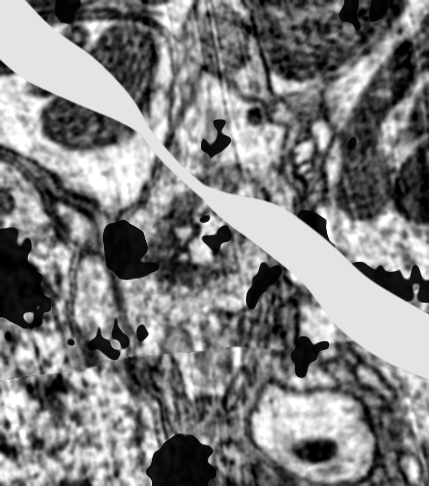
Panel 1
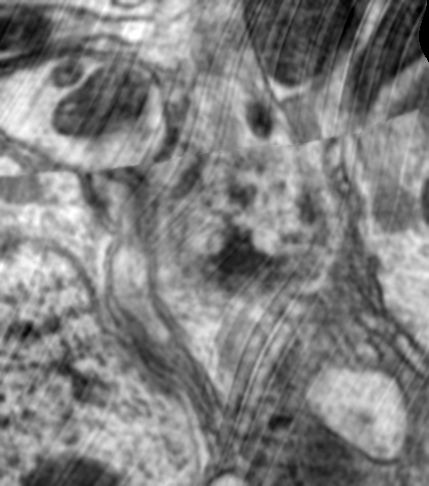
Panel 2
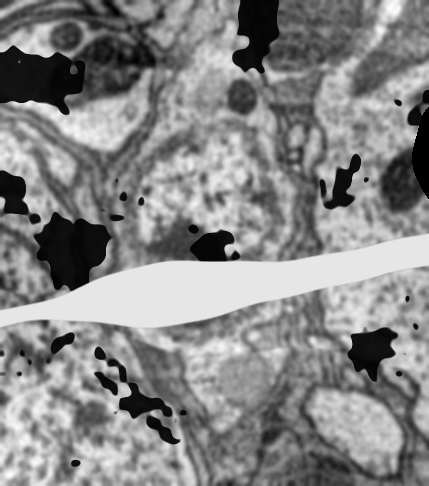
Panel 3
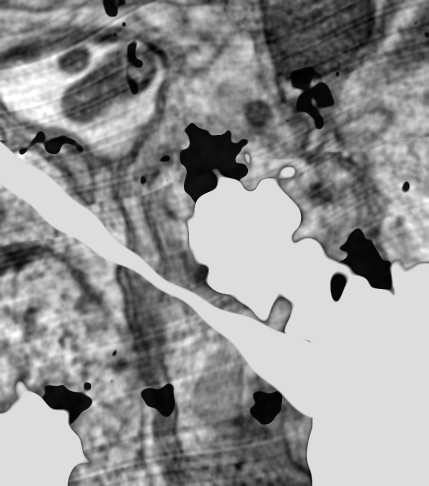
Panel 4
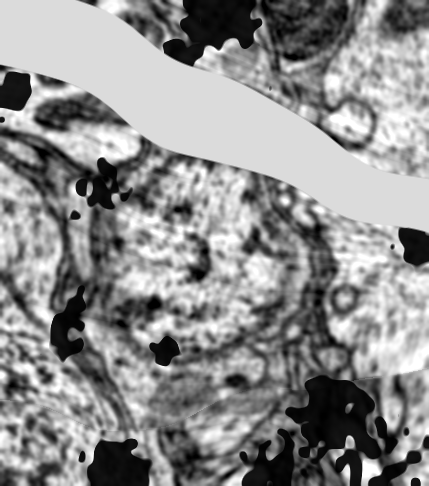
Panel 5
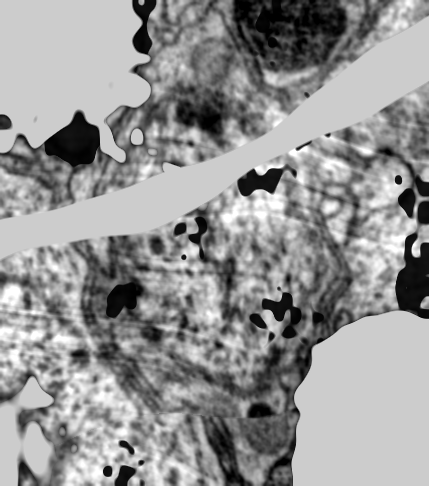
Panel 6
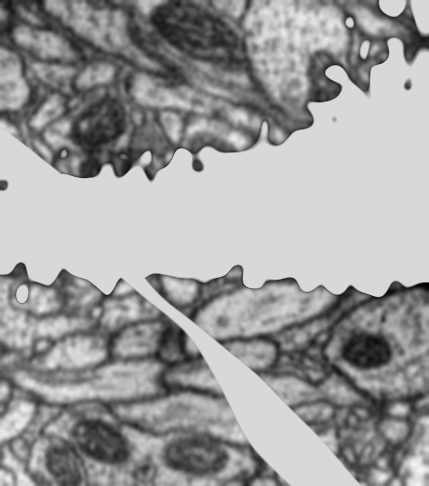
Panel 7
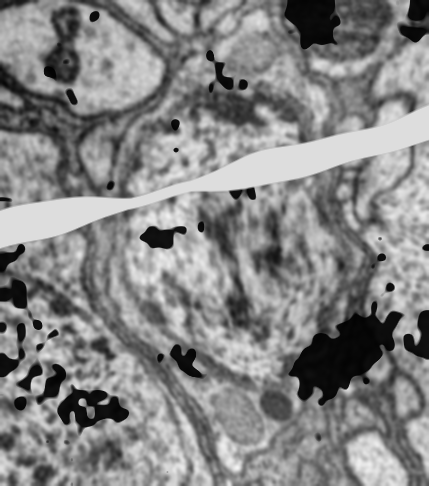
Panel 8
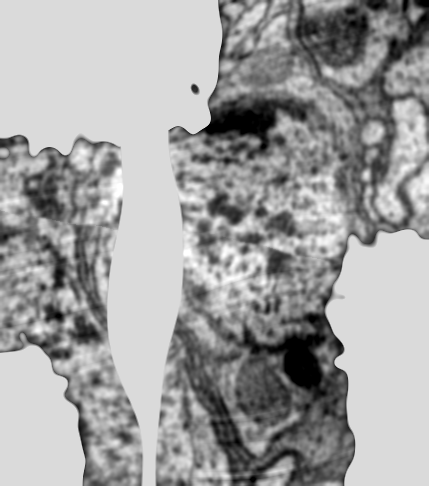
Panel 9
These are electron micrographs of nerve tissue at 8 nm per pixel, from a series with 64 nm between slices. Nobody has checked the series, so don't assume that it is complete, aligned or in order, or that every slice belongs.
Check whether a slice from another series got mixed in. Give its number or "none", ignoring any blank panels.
7

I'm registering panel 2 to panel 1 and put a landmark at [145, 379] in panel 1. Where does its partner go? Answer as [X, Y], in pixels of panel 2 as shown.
[163, 378]

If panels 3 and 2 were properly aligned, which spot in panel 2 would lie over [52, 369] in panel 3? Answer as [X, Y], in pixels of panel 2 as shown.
[50, 341]

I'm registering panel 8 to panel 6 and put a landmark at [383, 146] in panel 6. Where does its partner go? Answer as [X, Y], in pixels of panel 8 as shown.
[389, 100]

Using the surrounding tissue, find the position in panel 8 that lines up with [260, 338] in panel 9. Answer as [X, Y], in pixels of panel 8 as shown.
[239, 382]

